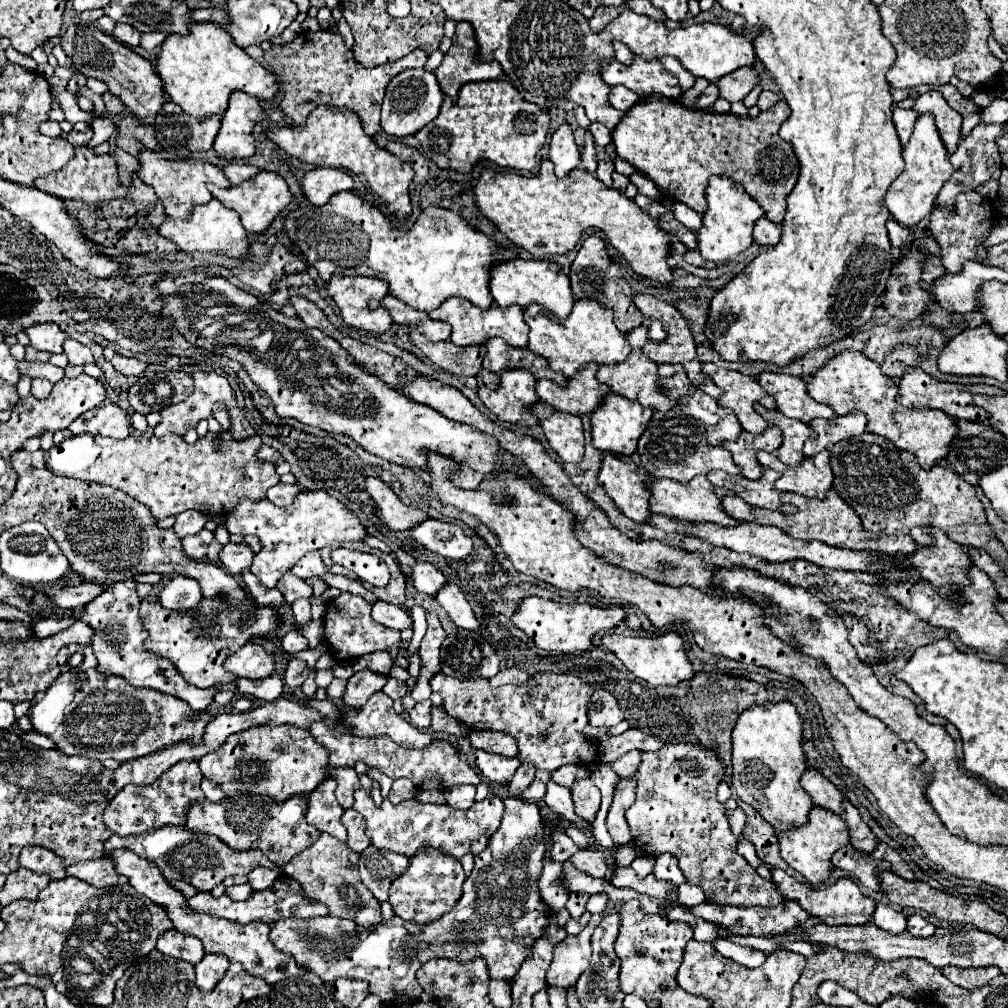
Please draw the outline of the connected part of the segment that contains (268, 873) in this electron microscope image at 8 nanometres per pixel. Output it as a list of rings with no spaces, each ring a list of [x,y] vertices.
[[[255,868],[253,872],[247,874],[247,882],[251,884],[253,890],[261,890],[261,888],[269,888],[269,884],[273,884],[273,880],[277,876],[283,876],[281,868],[269,870],[269,868]]]

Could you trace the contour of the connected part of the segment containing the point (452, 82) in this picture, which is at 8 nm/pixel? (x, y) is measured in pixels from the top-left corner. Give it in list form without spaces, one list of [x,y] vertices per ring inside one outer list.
[[[457,22],[457,32],[453,36],[453,46],[445,54],[441,66],[435,70],[441,90],[453,100],[459,88],[467,82],[497,80],[503,76],[503,68],[497,60],[479,60],[479,44],[475,40],[475,30],[469,22]]]

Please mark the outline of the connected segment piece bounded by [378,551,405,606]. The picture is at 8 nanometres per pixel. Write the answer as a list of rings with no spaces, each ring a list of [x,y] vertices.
[[[378,552],[378,556],[389,557],[389,570],[391,570],[391,580],[389,584],[383,588],[383,600],[385,602],[391,602],[391,604],[405,604],[405,576],[401,574],[397,562],[395,562],[394,554],[385,554]]]

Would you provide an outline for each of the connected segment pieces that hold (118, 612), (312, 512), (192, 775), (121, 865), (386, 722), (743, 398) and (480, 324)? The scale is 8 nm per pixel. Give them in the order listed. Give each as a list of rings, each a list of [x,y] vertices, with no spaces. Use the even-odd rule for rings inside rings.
[[[135,580],[113,582],[103,594],[91,600],[81,614],[81,620],[95,628],[95,640],[91,648],[99,662],[97,670],[103,674],[123,676],[131,686],[137,686],[137,688],[151,688],[163,694],[177,696],[185,700],[193,710],[207,710],[209,704],[213,702],[213,696],[221,690],[221,686],[211,686],[211,688],[191,686],[183,680],[183,676],[179,676],[179,672],[169,664],[169,660],[163,660],[163,658],[153,656],[151,652],[145,652],[143,640],[147,632],[141,628],[141,622],[139,622],[141,600],[135,588],[137,588]]]
[[[303,490],[295,498],[295,502],[285,508],[275,506],[267,498],[257,502],[241,500],[241,504],[237,504],[237,508],[226,515],[225,521],[230,534],[251,534],[261,540],[261,550],[253,558],[251,572],[267,588],[275,588],[277,580],[307,552],[335,546],[337,542],[363,540],[367,534],[359,518],[351,510],[347,510],[337,498],[329,496],[323,490]]]
[[[193,760],[177,762],[159,780],[155,780],[149,786],[137,786],[137,784],[125,786],[107,804],[103,820],[119,836],[135,836],[135,834],[143,834],[147,830],[155,830],[155,828],[161,828],[167,824],[183,826],[191,804],[205,798],[205,794],[201,790],[201,780],[203,780],[203,774],[201,774],[197,762],[193,762]]]
[[[129,850],[109,852],[109,856],[113,858],[117,872],[127,876],[129,884],[139,894],[147,896],[157,906],[163,906],[165,912],[167,912],[167,918],[173,922],[177,932],[199,938],[203,942],[203,948],[205,948],[207,954],[225,954],[231,962],[239,962],[245,968],[247,974],[263,978],[267,984],[277,984],[281,980],[287,980],[287,978],[293,978],[293,976],[299,976],[299,974],[307,972],[307,968],[299,966],[293,960],[293,956],[283,954],[273,946],[273,942],[269,940],[271,928],[267,924],[257,924],[257,922],[239,924],[239,922],[223,920],[219,916],[211,916],[211,914],[205,914],[205,912],[195,912],[193,908],[187,906],[187,898],[165,880],[161,870],[153,862],[139,858],[135,852],[129,852]]]
[[[377,692],[369,698],[363,708],[343,708],[345,722],[353,726],[353,732],[365,736],[391,736],[401,744],[409,744],[413,748],[423,748],[431,744],[431,740],[439,740],[437,732],[417,730],[405,718],[401,718],[393,710],[393,700],[385,692]]]
[[[705,362],[703,372],[709,374],[713,382],[723,390],[717,404],[731,408],[747,432],[761,434],[763,428],[767,428],[767,422],[753,410],[753,402],[759,402],[765,408],[775,408],[775,404],[773,398],[757,384],[757,380],[741,372],[719,368],[713,362]]]
[[[449,298],[445,300],[439,308],[435,308],[433,312],[429,312],[429,316],[433,320],[443,320],[447,322],[453,332],[451,332],[451,342],[457,346],[471,346],[471,344],[485,344],[489,338],[493,336],[501,336],[509,346],[527,346],[527,334],[529,334],[529,326],[523,320],[523,312],[517,304],[509,306],[509,308],[501,308],[497,304],[493,304],[487,310],[481,310],[477,306],[473,306],[469,300],[463,298]]]

